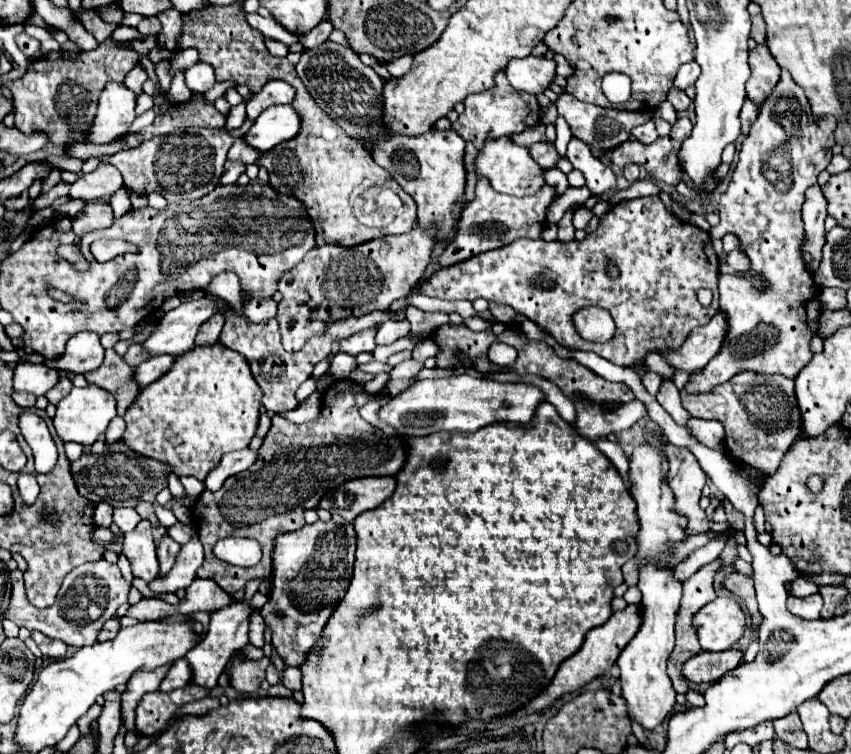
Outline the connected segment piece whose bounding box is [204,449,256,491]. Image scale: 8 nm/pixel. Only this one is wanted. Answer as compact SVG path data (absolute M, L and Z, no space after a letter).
M250 449L226 453L226 455L222 457L222 461L208 473L208 477L206 477L206 481L204 481L206 489L218 491L218 489L222 487L222 483L224 483L230 475L236 475L236 473L240 473L240 471L246 471L254 461L256 461L256 451L250 451Z

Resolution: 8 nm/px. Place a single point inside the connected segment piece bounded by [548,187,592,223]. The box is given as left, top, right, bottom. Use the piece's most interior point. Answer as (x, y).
(573, 196)

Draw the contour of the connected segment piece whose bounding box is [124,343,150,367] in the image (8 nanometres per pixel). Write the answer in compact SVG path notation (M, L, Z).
M132 343L130 345L130 349L126 351L126 355L124 355L124 359L128 361L128 365L132 365L132 367L138 367L142 361L146 361L150 355L146 353L146 351L142 351L142 347L138 345L138 343Z

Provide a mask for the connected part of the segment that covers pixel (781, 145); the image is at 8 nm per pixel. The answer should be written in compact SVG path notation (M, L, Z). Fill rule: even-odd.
M782 71L780 83L760 107L758 119L742 143L740 161L732 171L728 189L722 193L720 199L720 223L710 229L712 239L716 239L716 235L736 233L736 237L740 239L740 249L750 259L750 269L744 273L744 277L720 275L720 311L726 317L726 341L700 373L690 375L684 387L686 393L710 393L710 389L722 385L740 371L754 371L762 375L780 373L794 379L802 371L802 367L810 363L814 355L810 349L810 341L814 335L818 335L818 317L822 313L822 303L818 299L820 289L814 283L812 273L806 273L806 265L802 261L802 245L806 239L806 231L802 225L800 209L804 205L804 191L816 183L820 171L824 171L832 159L830 149L834 147L834 129L834 117L812 115L804 91L792 81L788 71ZM772 177L790 179L788 189L782 191L774 181L770 181Z

